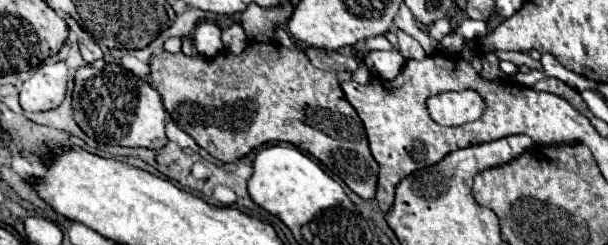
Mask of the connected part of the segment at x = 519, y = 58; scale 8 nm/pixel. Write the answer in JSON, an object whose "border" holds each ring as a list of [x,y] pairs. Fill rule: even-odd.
{"border":[[[494,52],[500,60],[510,60],[510,62],[514,62],[516,66],[530,66],[530,68],[536,68],[536,70],[542,70],[542,66],[540,66],[540,62],[538,60],[532,60],[530,56],[526,56],[524,52]]]}

